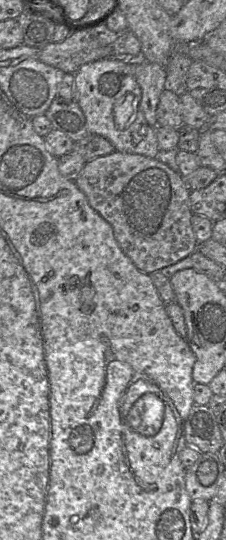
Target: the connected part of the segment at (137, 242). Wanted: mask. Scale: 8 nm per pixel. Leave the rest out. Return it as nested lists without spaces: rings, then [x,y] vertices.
[[[114,151],[86,162],[75,184],[90,206],[111,225],[120,248],[140,271],[151,274],[197,251],[199,243],[191,222],[190,190],[179,173],[156,158]]]

